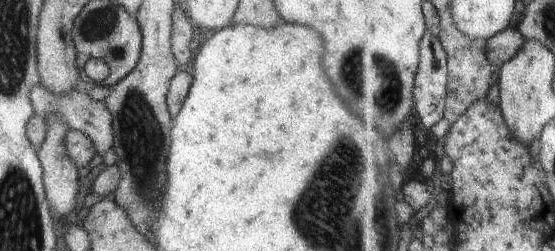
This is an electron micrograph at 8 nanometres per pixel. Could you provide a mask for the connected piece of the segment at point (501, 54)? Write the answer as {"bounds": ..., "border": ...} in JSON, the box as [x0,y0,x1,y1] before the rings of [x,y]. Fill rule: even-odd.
{"bounds":[488,28,526,66],"border":[[[508,28],[499,35],[488,40],[488,53],[491,64],[505,66],[523,50],[526,44],[525,35],[520,28]]]}

